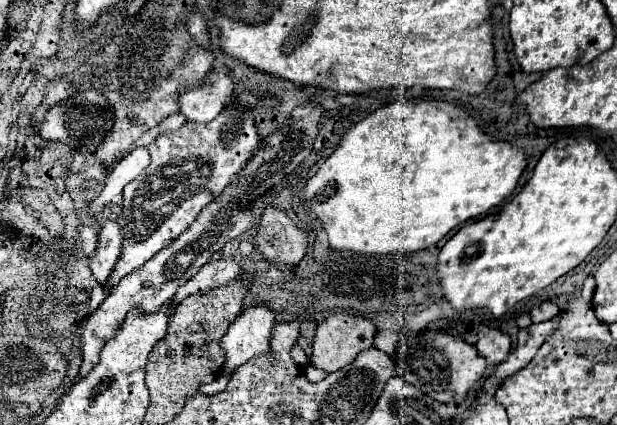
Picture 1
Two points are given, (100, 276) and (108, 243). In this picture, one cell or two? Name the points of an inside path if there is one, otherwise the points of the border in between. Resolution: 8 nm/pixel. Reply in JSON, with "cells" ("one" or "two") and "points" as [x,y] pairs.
{"cells":"one","points":[[110,260]]}

